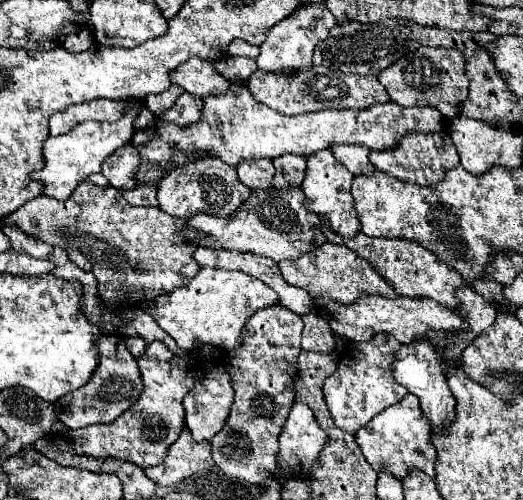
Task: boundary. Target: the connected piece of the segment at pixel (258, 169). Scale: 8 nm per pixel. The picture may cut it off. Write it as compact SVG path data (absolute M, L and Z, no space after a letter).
M245 160L245 164L237 166L239 180L249 190L269 190L273 186L275 168L271 160Z

